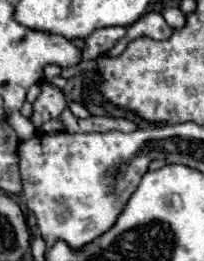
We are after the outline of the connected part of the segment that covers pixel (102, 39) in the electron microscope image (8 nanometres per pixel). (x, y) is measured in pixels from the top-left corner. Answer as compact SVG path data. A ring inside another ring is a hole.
M111 26L111 28L99 28L95 30L87 40L85 40L85 48L83 48L83 58L85 60L95 60L97 56L109 52L115 42L119 42L125 36L127 28L123 26Z

